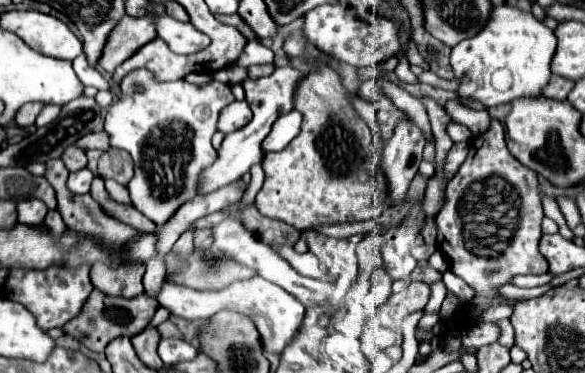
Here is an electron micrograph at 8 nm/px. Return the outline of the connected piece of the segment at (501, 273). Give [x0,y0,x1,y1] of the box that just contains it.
[436,120,548,318]

